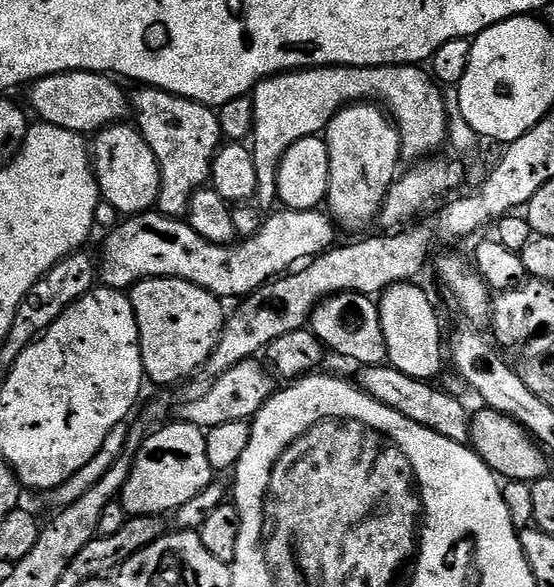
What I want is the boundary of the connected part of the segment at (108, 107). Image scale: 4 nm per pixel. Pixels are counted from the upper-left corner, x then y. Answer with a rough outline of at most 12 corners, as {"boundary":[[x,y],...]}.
{"boundary":[[101,72],[30,85],[44,124],[94,134],[128,115],[129,96]]}

